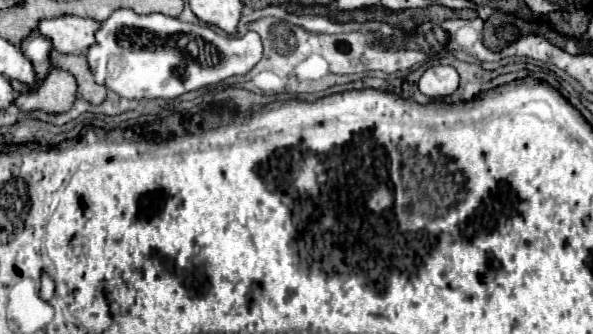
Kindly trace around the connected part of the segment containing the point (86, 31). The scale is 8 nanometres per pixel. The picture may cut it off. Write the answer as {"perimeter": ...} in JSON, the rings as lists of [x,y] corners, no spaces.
{"perimeter":[[[58,16],[50,20],[42,20],[38,30],[46,36],[52,46],[62,54],[84,54],[86,46],[94,44],[94,30],[98,30],[100,22],[80,16]]]}

